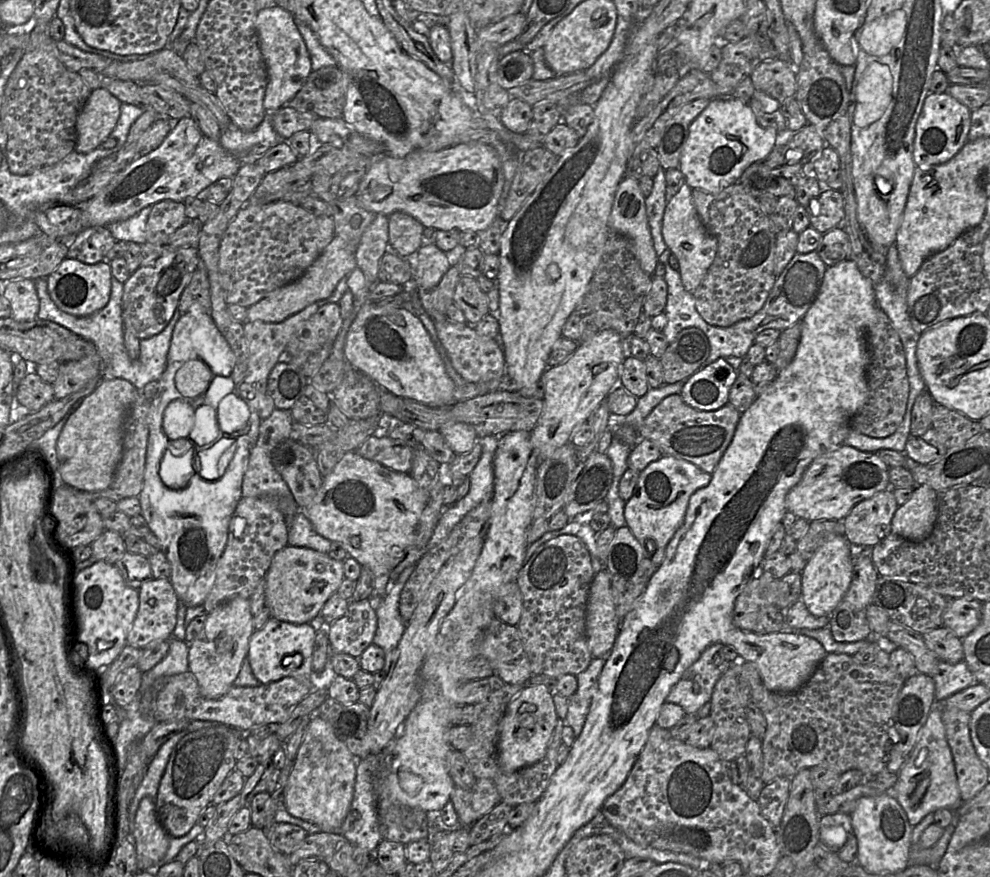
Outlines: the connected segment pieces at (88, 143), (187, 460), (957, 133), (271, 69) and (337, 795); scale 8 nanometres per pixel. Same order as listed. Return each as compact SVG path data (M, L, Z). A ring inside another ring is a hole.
M105 88L91 90L76 121L74 151L88 153L101 145L115 128L121 102Z
M189 439L170 441L159 465L163 484L172 489L183 488L194 472L194 444Z
M929 93L916 123L913 159L916 167L927 170L951 160L968 142L971 113L967 106L949 93Z
M274 6L258 11L255 25L268 74L263 106L266 112L274 112L287 105L301 89L312 72L311 60L305 42L295 25L294 17L286 9Z
M317 714L310 717L288 781L283 790L287 811L318 825L322 832L340 833L350 809L356 779L357 759Z

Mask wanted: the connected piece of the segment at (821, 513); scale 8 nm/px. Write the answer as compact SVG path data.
M841 445L818 456L807 467L799 483L786 496L787 511L809 522L843 521L857 503L890 488L888 471L889 467L876 453Z

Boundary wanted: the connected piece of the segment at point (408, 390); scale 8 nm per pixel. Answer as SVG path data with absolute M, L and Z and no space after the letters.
M359 267L354 268L346 278L348 289L353 294L357 315L346 336L345 360L371 378L381 389L396 396L413 399L430 407L456 404L453 398L455 383L446 372L444 362L421 320L413 312L401 306L376 305L367 302L369 286Z

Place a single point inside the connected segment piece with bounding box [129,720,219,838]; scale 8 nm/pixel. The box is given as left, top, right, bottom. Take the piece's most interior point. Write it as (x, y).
(148, 787)

